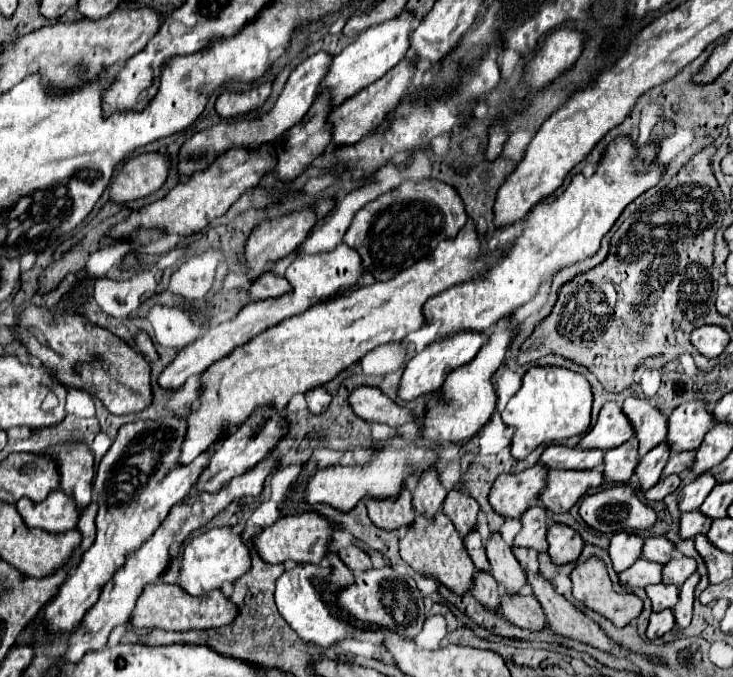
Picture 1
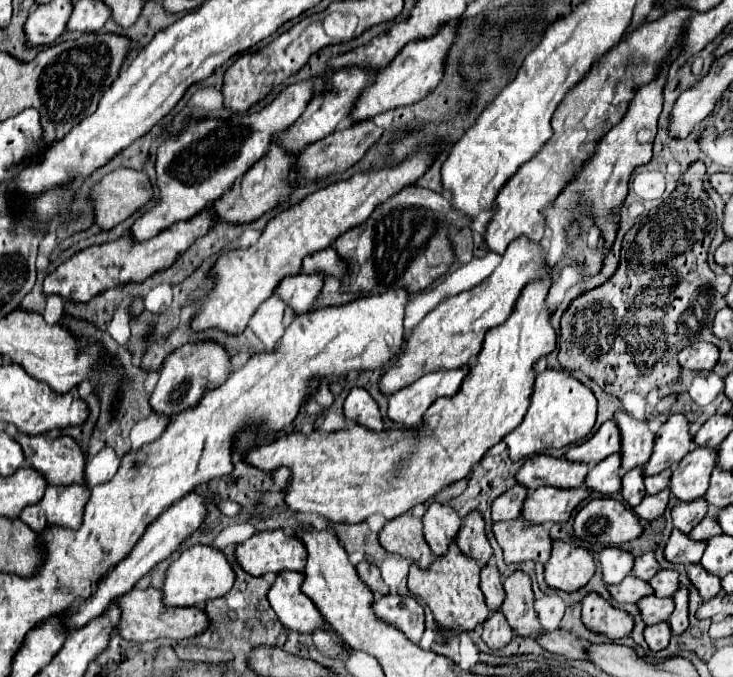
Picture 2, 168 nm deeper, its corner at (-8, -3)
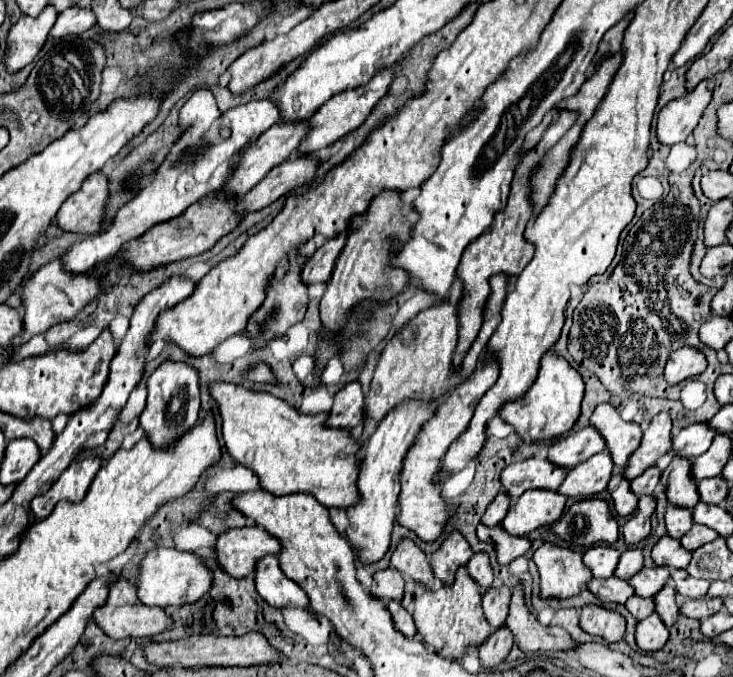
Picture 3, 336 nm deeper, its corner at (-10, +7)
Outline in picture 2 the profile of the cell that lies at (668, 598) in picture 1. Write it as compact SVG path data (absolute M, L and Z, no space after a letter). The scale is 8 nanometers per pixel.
M651 594L651 596L641 598L637 606L643 612L645 624L651 626L657 622L665 622L669 618L669 614L673 612L673 598L657 598L655 594Z

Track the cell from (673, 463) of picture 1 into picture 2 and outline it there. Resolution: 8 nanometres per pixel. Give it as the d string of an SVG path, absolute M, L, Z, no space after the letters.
M665 470L661 474L655 474L655 476L645 478L647 494L655 494L655 492L661 492L663 488L667 488L669 486L669 474L671 474L671 470Z

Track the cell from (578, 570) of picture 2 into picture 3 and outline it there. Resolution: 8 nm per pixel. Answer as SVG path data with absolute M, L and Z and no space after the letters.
M549 542L535 550L533 562L539 570L541 600L571 598L579 594L593 578L581 560L581 552L559 548Z

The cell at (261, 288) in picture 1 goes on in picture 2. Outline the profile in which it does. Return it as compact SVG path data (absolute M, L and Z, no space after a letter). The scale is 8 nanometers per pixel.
M295 274L295 276L287 276L285 280L279 282L275 294L289 306L293 308L297 314L303 314L311 308L315 296L319 294L323 286L323 278L321 274Z

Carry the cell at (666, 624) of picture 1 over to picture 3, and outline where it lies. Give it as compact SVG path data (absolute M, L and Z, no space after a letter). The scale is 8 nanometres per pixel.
M657 614L647 616L647 620L641 620L635 628L635 642L639 650L645 650L645 652L661 650L667 638L669 638L669 630Z

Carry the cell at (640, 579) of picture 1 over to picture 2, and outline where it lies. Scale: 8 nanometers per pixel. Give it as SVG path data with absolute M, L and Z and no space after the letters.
M629 574L621 584L609 586L609 592L617 602L639 602L643 596L649 596L653 588L649 582L641 582L641 578L633 578L633 574Z

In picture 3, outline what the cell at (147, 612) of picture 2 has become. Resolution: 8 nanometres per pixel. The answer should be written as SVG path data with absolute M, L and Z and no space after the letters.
M123 576L117 582L109 584L109 596L107 596L105 604L93 612L93 620L113 640L121 640L121 638L129 638L129 636L147 638L147 636L155 636L155 634L161 634L171 628L171 618L165 614L165 610L141 604L137 600L137 586L131 586Z

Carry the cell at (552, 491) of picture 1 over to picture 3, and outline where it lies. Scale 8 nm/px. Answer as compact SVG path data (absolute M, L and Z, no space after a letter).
M527 490L503 518L501 526L511 536L527 536L539 526L549 526L563 514L567 498L551 490Z

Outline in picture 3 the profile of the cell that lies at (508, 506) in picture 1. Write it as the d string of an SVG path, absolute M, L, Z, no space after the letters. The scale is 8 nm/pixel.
M499 492L499 494L495 496L495 500L489 504L489 508L487 508L487 512L483 514L483 520L481 520L481 522L483 522L485 526L497 526L497 524L505 518L509 506L511 506L511 498L505 496L505 492Z

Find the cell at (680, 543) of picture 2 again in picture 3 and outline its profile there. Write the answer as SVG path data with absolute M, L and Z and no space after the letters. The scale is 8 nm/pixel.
M663 536L651 550L651 558L655 566L667 566L667 568L687 568L691 562L691 552L687 552L679 540L673 540L669 536Z

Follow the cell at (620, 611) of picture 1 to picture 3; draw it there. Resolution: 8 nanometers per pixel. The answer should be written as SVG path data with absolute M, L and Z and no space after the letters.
M583 606L579 626L591 636L601 636L607 642L619 642L625 632L625 620L613 610L599 606Z

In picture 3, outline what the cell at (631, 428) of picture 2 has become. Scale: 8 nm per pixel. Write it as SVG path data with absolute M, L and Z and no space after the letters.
M599 404L589 418L591 426L603 434L605 450L611 454L615 468L623 468L639 446L643 428L635 422L623 422L619 410L611 404Z

